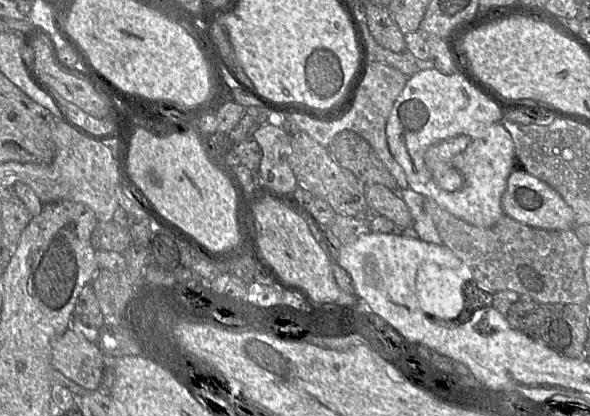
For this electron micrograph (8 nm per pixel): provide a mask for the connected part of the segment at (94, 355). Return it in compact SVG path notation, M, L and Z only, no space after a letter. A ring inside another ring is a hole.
M68 328L52 346L52 366L87 391L100 387L104 357L95 343Z

